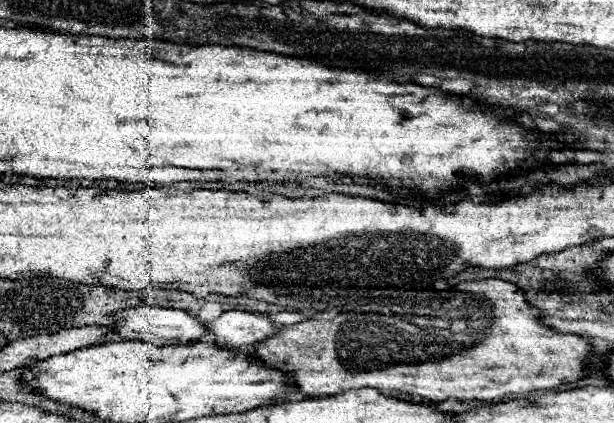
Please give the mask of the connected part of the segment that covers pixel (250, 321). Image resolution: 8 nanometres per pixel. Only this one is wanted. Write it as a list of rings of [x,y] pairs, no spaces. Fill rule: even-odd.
[[[244,310],[224,312],[218,320],[208,324],[210,336],[218,346],[238,350],[256,346],[256,342],[268,338],[268,334],[276,334],[276,328],[278,326],[268,318],[268,314]]]

